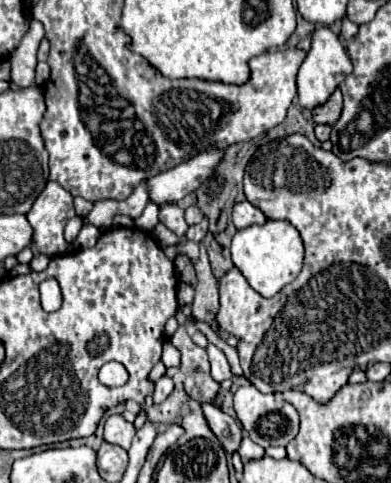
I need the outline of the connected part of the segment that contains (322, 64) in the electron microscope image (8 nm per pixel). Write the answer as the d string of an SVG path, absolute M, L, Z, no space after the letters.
M319 28L313 34L313 44L311 50L307 52L305 62L299 68L297 74L297 96L299 96L299 104L301 108L315 108L321 106L323 102L327 102L327 98L333 94L333 90L339 86L339 82L349 76L353 72L353 64L347 56L345 44L339 36L335 36L329 28Z

